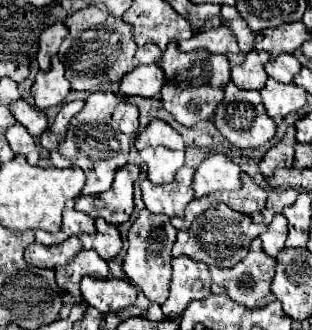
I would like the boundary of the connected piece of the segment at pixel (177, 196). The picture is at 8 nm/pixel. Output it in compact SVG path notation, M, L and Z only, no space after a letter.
M181 167L173 183L153 185L151 181L141 183L143 203L153 213L163 213L167 217L183 217L185 207L195 199L193 195L193 173L191 167Z

